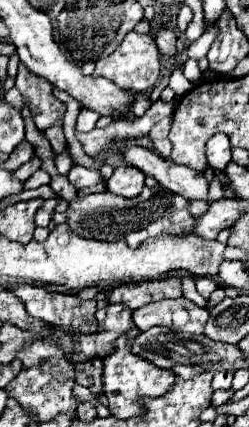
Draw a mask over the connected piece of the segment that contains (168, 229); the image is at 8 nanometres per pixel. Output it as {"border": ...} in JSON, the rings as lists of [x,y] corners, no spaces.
{"border":[[[145,186],[143,192],[133,198],[115,196],[111,192],[89,194],[69,204],[67,216],[69,216],[71,230],[83,238],[95,238],[105,242],[125,240],[129,246],[139,246],[141,242],[147,242],[149,238],[163,236],[163,234],[187,236],[195,232],[193,230],[195,218],[189,212],[189,200],[159,186],[157,188]]]}

